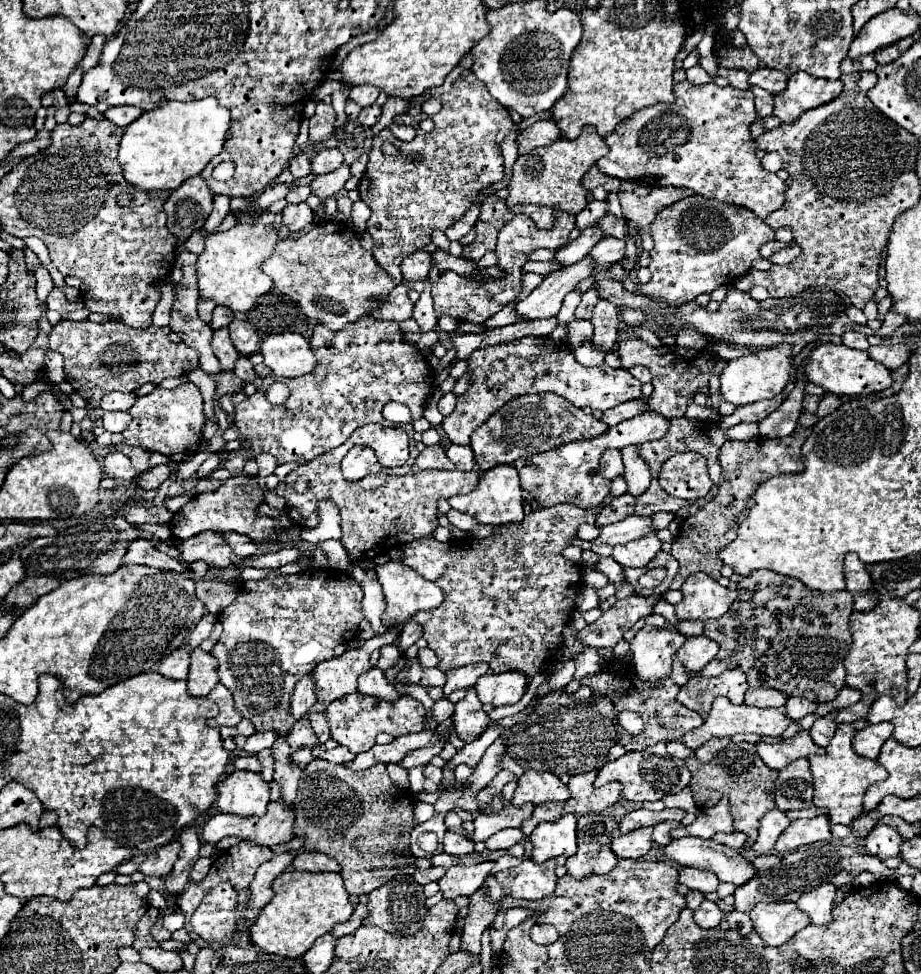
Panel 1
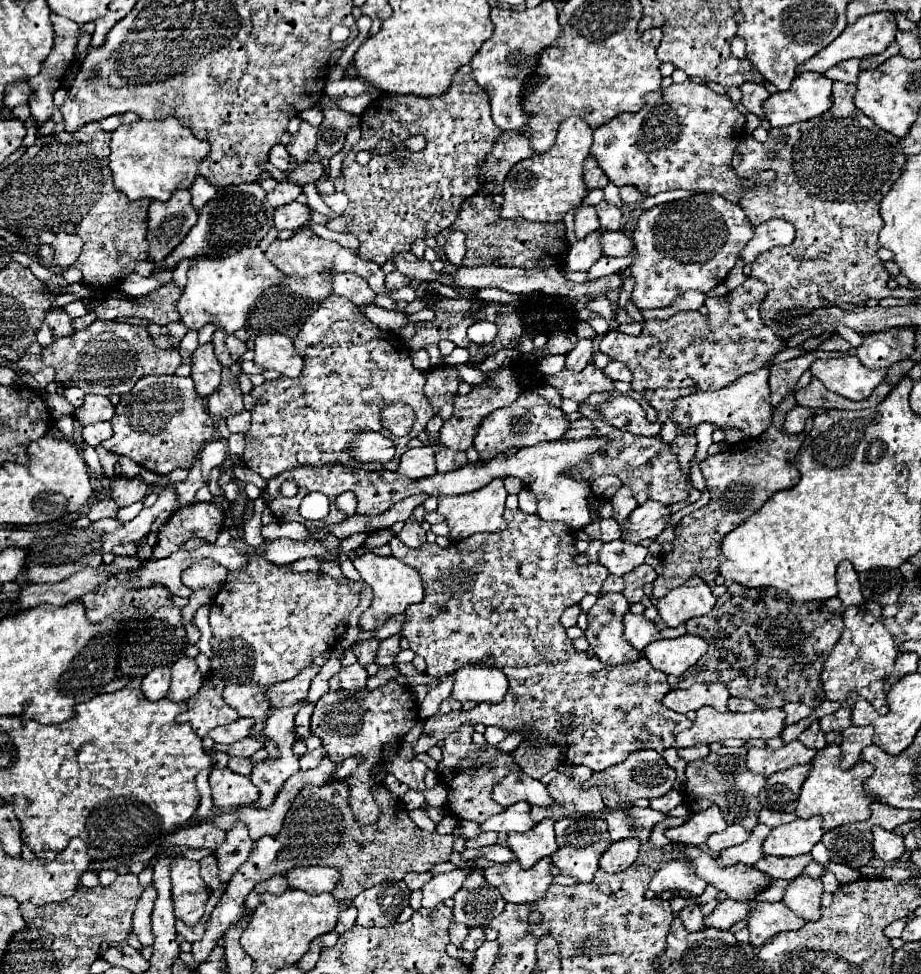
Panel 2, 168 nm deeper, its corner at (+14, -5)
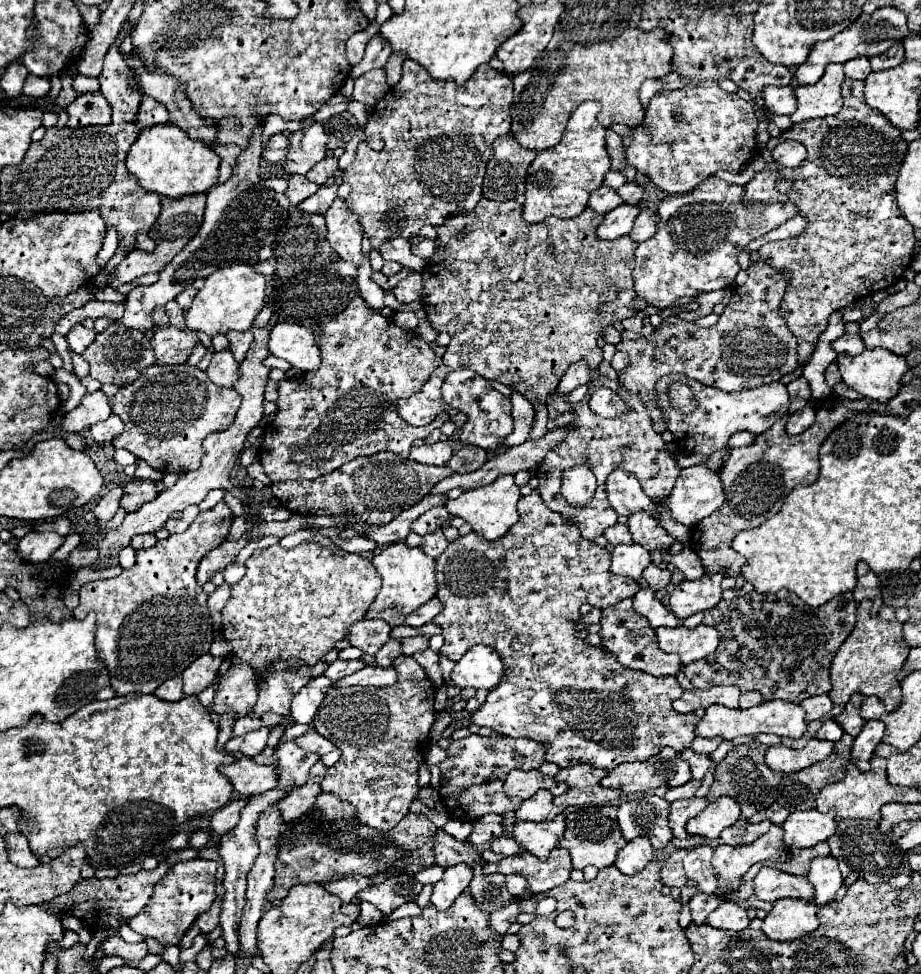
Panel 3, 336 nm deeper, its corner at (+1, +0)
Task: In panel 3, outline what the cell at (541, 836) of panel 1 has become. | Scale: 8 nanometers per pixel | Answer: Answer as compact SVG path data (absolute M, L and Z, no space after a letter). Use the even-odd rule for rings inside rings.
M558 814L554 820L542 820L542 822L524 820L514 824L514 840L530 854L542 860L548 858L550 850L558 846L562 830L564 830L564 814Z

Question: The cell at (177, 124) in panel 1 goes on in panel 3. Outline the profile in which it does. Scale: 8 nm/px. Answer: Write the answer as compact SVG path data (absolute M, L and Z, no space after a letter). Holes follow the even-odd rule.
M176 124L152 126L142 130L138 140L130 146L126 158L130 174L140 180L142 188L174 200L190 194L200 194L212 188L218 182L218 164L220 156L212 148L204 146L198 140L190 140L188 134Z

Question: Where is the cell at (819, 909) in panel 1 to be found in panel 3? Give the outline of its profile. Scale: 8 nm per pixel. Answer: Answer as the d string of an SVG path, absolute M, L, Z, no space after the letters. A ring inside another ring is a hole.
M832 856L814 858L810 864L808 880L814 884L814 890L816 890L814 904L816 906L828 904L838 892L838 888L842 886L842 874L838 870L838 860L834 860Z

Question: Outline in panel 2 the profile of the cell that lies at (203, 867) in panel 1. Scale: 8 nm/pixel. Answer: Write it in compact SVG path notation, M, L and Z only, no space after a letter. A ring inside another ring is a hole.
M177 857L171 865L171 883L175 917L187 927L195 927L205 915L205 903L209 899L209 887L199 877L199 863Z

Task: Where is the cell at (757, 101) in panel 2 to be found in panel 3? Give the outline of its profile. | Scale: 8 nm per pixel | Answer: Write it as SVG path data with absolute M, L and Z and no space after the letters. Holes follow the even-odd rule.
M768 86L764 92L762 92L762 98L768 106L768 112L772 114L794 114L796 110L796 96L794 96L794 88L792 86L782 86L782 88L776 88L776 86Z

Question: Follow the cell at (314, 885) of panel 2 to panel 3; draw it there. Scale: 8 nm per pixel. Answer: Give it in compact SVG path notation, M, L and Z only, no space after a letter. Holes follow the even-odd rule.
M348 876L342 880L334 880L334 882L326 882L324 888L332 894L336 894L338 898L342 898L344 902L352 902L356 898L356 894L360 890L364 890L368 886L368 878L366 876Z

